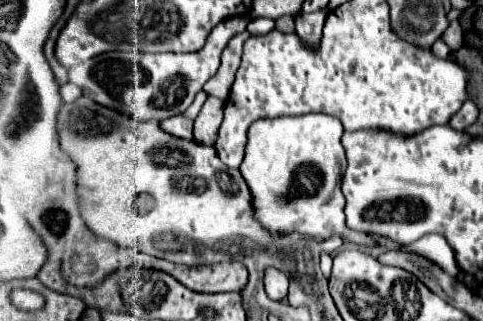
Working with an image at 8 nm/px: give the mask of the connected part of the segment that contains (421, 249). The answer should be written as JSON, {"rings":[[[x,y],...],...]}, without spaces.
{"rings":[[[427,235],[417,243],[399,247],[397,251],[401,251],[401,253],[417,253],[417,255],[429,259],[431,263],[435,263],[437,267],[443,267],[443,271],[447,275],[451,275],[451,277],[459,275],[459,267],[457,267],[455,259],[453,259],[453,251],[451,251],[449,243],[445,243],[445,239],[441,239],[439,235]]]}

